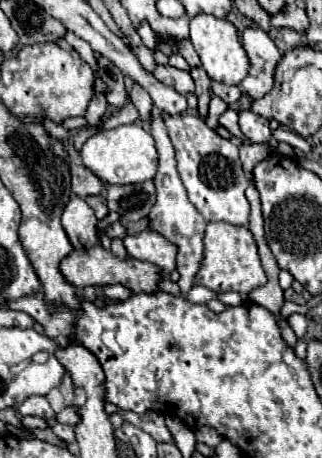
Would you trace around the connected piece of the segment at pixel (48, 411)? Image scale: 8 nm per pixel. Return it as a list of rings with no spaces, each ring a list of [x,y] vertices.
[[[35,395],[35,397],[29,397],[25,403],[19,405],[19,415],[25,417],[25,415],[37,415],[45,421],[53,419],[55,417],[55,411],[51,409],[51,405],[47,403],[47,399],[43,395]]]

